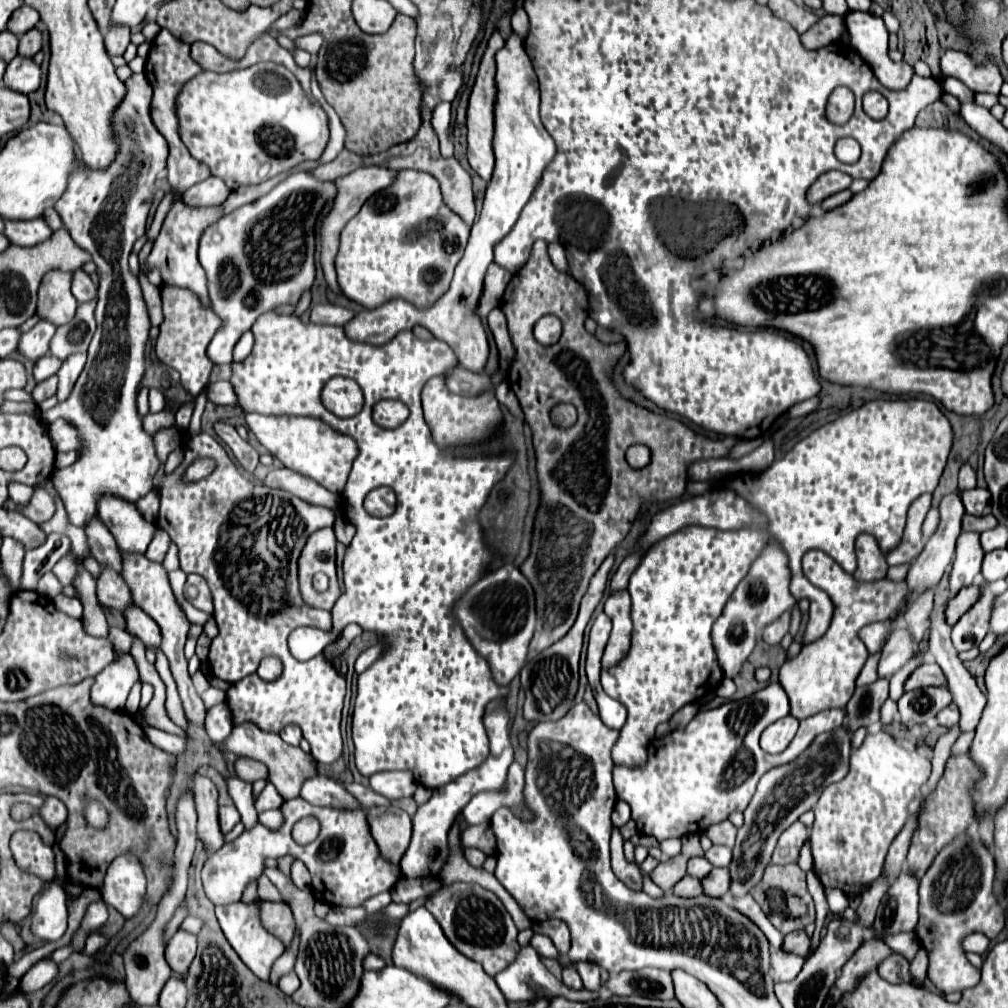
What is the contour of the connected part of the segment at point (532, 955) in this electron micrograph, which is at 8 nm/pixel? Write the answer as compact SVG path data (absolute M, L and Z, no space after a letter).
M531 946L521 948L515 960L495 976L495 982L507 1000L519 1000L519 1002L529 1000L529 988L533 990L535 996L563 996L577 1002L585 1002L599 996L597 992L589 990L573 992L567 986L563 986L563 982L559 982L543 966L539 954Z

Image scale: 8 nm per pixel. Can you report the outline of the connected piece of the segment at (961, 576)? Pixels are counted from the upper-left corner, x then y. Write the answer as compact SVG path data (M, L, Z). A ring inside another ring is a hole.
M961 532L961 536L957 538L957 552L949 576L951 594L957 594L961 588L977 582L977 576L981 574L981 562L983 562L983 550L979 544L979 534Z

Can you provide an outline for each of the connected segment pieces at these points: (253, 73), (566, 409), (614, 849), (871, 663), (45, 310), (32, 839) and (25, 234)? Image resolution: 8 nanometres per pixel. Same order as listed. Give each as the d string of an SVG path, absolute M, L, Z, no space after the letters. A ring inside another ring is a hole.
M259 62L251 68L227 74L197 74L183 86L181 94L177 96L177 116L181 124L181 140L187 146L189 154L195 160L207 164L211 174L221 178L231 190L233 186L261 184L269 178L293 170L303 162L319 160L329 140L325 110L311 102L291 70L273 62Z
M559 404L551 410L551 419L559 426L571 426L577 420L577 410L571 404Z
M613 828L611 832L611 868L619 880L623 880L629 888L641 890L641 872L637 864L631 864L623 856L623 836L619 828Z
M879 654L867 658L867 662L865 662L865 666L857 678L857 686L867 686L867 684L877 680L877 662L879 662Z
M51 270L41 286L39 286L39 304L37 304L37 314L43 320L53 322L55 326L63 326L75 318L77 312L77 302L71 294L71 272L61 272L61 270Z
M15 832L11 838L11 852L23 872L45 882L55 878L55 854L37 832Z
M45 218L35 220L5 220L5 236L17 246L35 246L49 240L53 230L47 226Z

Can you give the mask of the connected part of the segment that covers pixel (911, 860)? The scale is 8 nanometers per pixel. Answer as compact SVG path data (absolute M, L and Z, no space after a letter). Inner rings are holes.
M959 756L959 758L949 758L947 766L945 766L945 774L939 780L935 792L927 798L925 810L921 812L919 818L919 828L913 834L911 840L911 848L907 854L907 872L921 878L925 874L925 870L929 870L929 866L933 864L933 858L941 852L941 848L955 838L957 834L961 834L963 830L967 830L973 822L975 822L975 814L973 814L973 802L969 796L969 786L977 780L979 770L973 764L971 756Z

